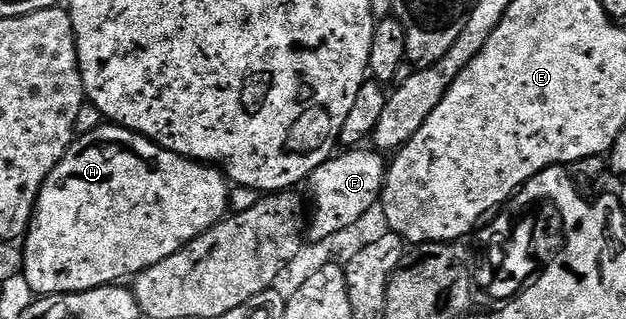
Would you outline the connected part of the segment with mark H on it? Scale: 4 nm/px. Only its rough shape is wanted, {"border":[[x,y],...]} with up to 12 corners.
{"border":[[103,123],[47,175],[37,295],[163,263],[230,212],[220,168]]}

